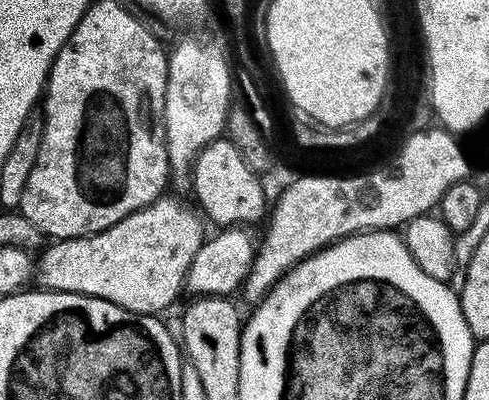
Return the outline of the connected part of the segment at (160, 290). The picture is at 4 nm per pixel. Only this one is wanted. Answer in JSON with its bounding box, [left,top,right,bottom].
[37,198,205,315]

